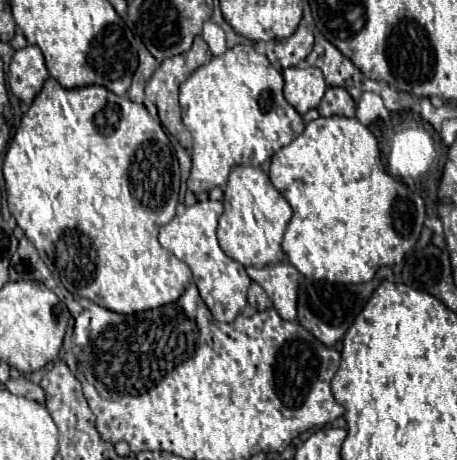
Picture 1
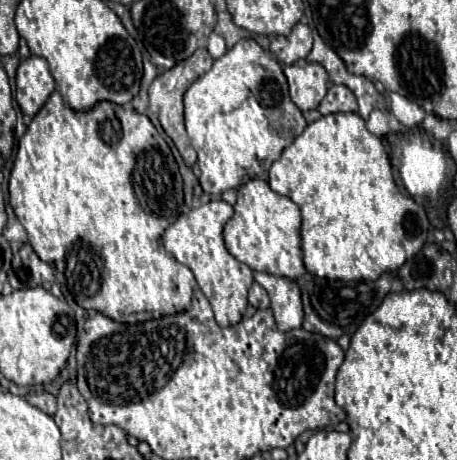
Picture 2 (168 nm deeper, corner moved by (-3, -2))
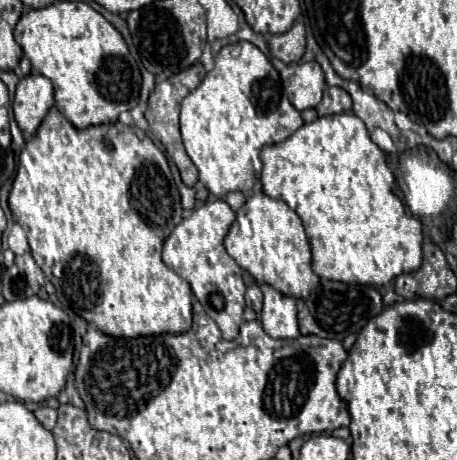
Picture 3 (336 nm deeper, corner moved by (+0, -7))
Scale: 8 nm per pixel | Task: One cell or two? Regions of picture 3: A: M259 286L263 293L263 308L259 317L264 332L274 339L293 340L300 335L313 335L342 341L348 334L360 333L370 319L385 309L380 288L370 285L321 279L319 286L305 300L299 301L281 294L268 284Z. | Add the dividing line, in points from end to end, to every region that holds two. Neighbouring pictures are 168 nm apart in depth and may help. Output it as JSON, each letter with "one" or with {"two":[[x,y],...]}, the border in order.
{"A":{"two":[[297,301],[296,317],[298,330],[301,334]]}}

